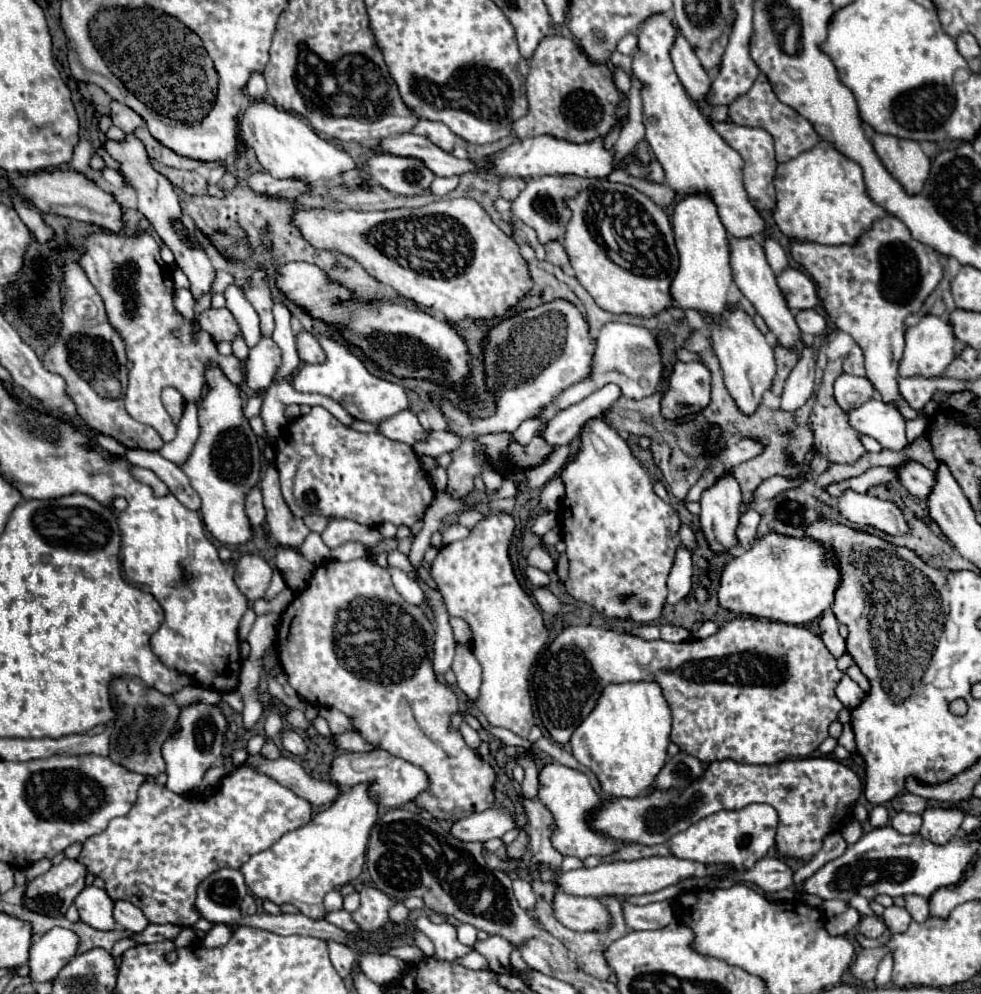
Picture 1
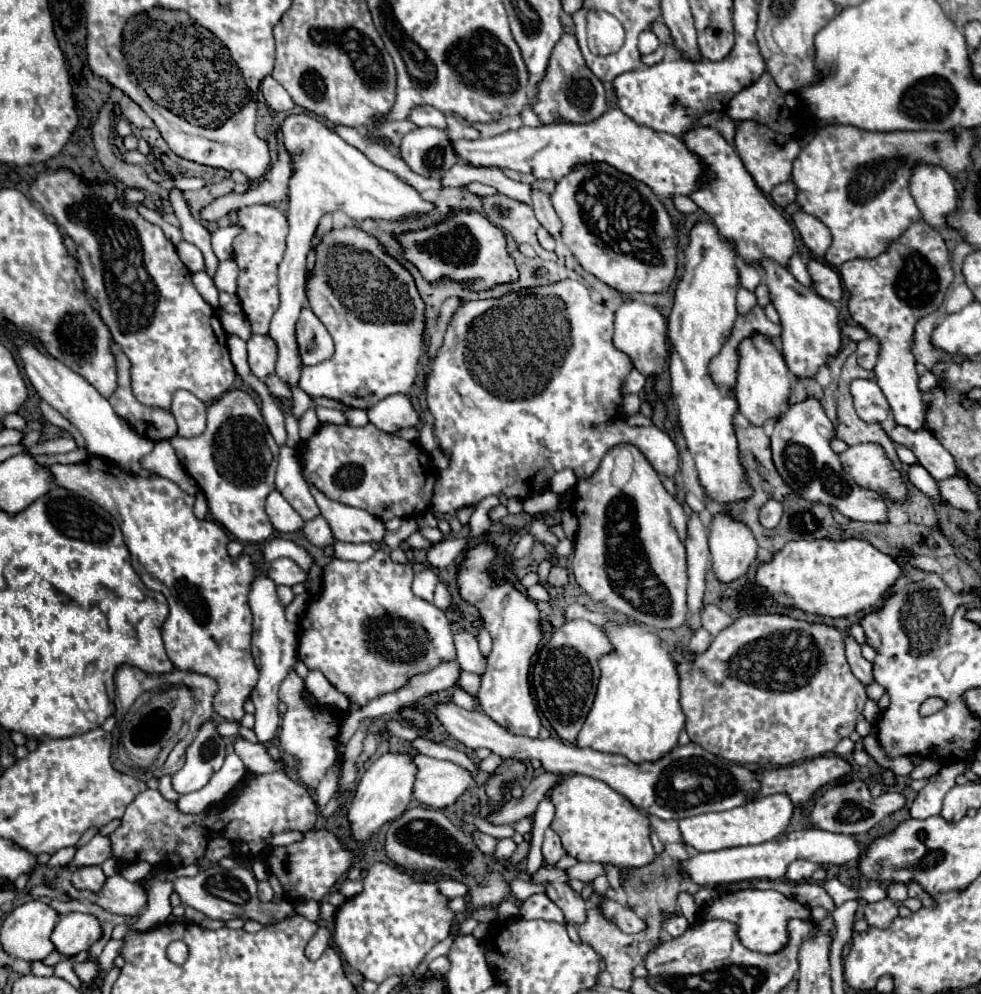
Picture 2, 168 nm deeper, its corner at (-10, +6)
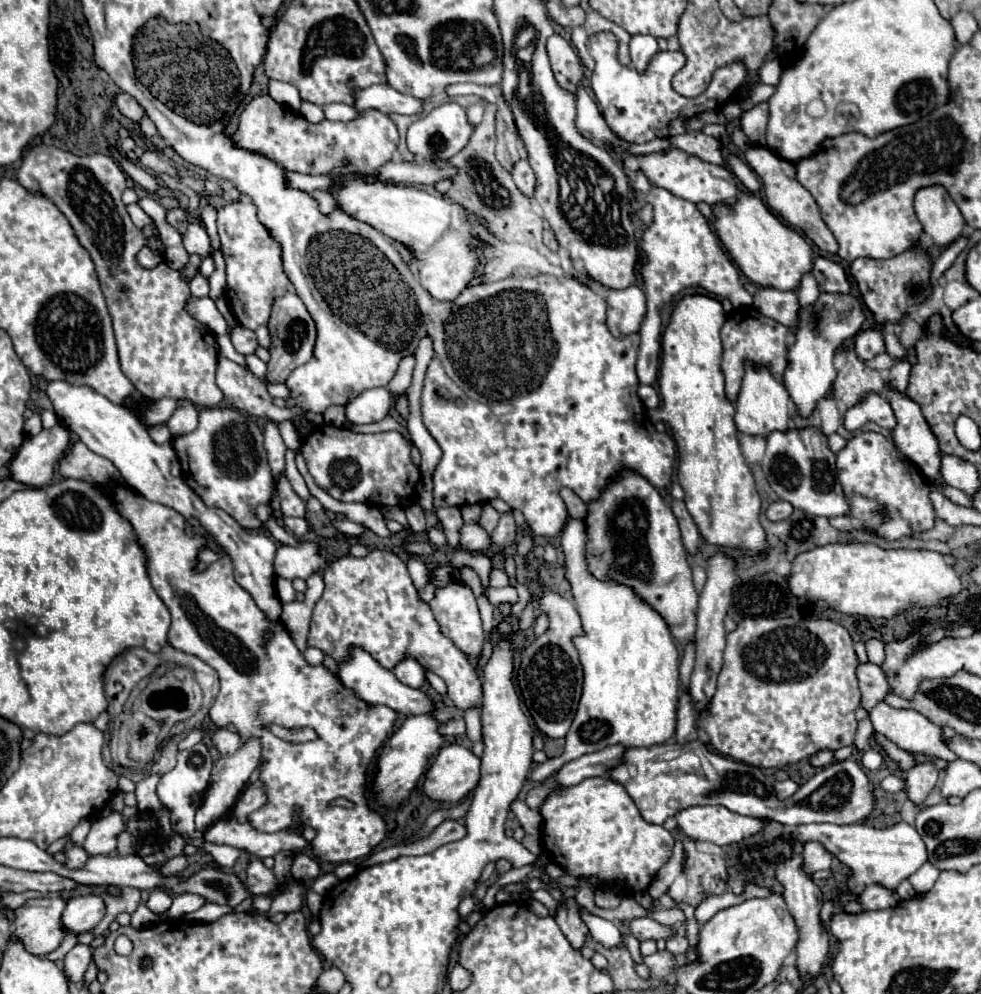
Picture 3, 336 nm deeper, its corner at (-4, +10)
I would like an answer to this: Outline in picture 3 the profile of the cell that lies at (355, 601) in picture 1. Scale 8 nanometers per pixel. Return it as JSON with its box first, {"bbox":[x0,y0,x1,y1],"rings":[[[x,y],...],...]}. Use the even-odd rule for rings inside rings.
{"bbox":[308,550,482,712],"rings":[[[372,550],[364,558],[344,556],[324,570],[324,594],[312,610],[308,646],[332,654],[334,660],[346,656],[350,644],[366,648],[384,668],[394,668],[402,658],[412,654],[424,668],[444,678],[448,698],[462,712],[482,708],[482,680],[476,666],[446,636],[442,636],[430,606],[418,598],[406,564],[386,550]]]}

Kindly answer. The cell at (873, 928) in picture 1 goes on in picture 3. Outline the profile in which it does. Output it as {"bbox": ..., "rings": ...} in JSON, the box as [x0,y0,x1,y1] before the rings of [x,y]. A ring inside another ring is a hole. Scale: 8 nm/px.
{"bbox":[858,884,898,910],"rings":[[[870,884],[860,892],[858,902],[862,904],[862,910],[884,910],[898,904],[898,898],[892,890],[884,888],[882,884]]]}

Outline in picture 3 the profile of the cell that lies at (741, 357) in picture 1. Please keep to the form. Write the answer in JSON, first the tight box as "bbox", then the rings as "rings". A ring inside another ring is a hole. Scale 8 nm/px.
{"bbox":[734,364,790,438],"rings":[[[746,364],[746,374],[742,380],[742,388],[736,400],[736,416],[734,416],[736,428],[740,434],[746,436],[762,436],[768,438],[770,432],[788,430],[790,422],[790,396],[788,390],[780,380],[776,380],[768,368],[756,368],[754,364]]]}

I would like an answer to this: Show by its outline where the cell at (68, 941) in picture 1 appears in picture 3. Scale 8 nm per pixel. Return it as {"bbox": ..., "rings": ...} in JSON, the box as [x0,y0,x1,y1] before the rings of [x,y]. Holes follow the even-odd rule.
{"bbox":[62,894,106,932],"rings":[[[86,894],[86,896],[76,896],[68,900],[68,906],[62,914],[62,924],[68,932],[88,932],[92,930],[106,914],[104,900],[96,894]]]}

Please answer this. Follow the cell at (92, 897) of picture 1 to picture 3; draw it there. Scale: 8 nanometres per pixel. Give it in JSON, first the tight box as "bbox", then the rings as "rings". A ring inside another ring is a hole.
{"bbox":[66,846,88,868],"rings":[[[72,846],[66,850],[66,866],[68,868],[82,868],[82,864],[88,860],[88,852],[82,846]]]}

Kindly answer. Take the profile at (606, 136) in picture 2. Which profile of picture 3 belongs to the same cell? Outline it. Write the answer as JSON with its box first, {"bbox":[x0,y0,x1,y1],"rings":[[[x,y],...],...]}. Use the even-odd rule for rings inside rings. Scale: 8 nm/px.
{"bbox":[618,148,738,204],"rings":[[[618,148],[618,152],[622,152],[622,160],[624,160],[624,168],[626,170],[642,170],[650,184],[658,184],[666,190],[670,190],[674,196],[690,200],[694,204],[698,202],[706,202],[706,204],[734,204],[738,198],[738,184],[736,178],[730,170],[722,168],[722,166],[714,166],[710,162],[700,160],[698,156],[690,156],[678,148],[668,148],[666,152],[654,152],[648,156],[632,156],[628,152],[624,152],[622,148]]]}

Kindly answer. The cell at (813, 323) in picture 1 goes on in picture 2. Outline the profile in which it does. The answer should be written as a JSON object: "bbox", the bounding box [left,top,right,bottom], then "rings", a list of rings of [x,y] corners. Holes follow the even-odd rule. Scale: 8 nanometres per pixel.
{"bbox":[838,320,868,342],"rings":[[[840,320],[840,322],[838,322],[838,326],[840,326],[840,330],[842,330],[848,338],[852,338],[854,342],[864,340],[864,338],[868,336],[868,332],[866,332],[864,328],[860,328],[860,326],[848,326],[844,320]]]}

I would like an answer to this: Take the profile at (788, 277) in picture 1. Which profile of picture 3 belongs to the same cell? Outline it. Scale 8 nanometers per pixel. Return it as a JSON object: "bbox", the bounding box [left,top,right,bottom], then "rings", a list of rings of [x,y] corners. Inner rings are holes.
{"bbox":[812,258,850,292],"rings":[[[816,258],[812,274],[818,282],[820,292],[850,292],[850,280],[846,270],[828,258]]]}

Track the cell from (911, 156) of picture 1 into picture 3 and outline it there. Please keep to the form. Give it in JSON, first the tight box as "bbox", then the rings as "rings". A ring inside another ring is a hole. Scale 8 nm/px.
{"bbox":[914,188,964,246],"rings":[[[924,188],[918,192],[914,206],[924,232],[934,244],[948,246],[962,236],[964,218],[944,188]]]}

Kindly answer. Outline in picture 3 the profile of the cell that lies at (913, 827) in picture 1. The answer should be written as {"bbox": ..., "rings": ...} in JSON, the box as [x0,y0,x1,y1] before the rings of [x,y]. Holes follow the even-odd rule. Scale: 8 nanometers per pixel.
{"bbox":[906,760,938,804],"rings":[[[926,760],[926,762],[918,762],[916,766],[912,766],[906,774],[906,784],[908,784],[908,798],[916,804],[920,804],[926,794],[936,786],[938,782],[938,768]]]}

